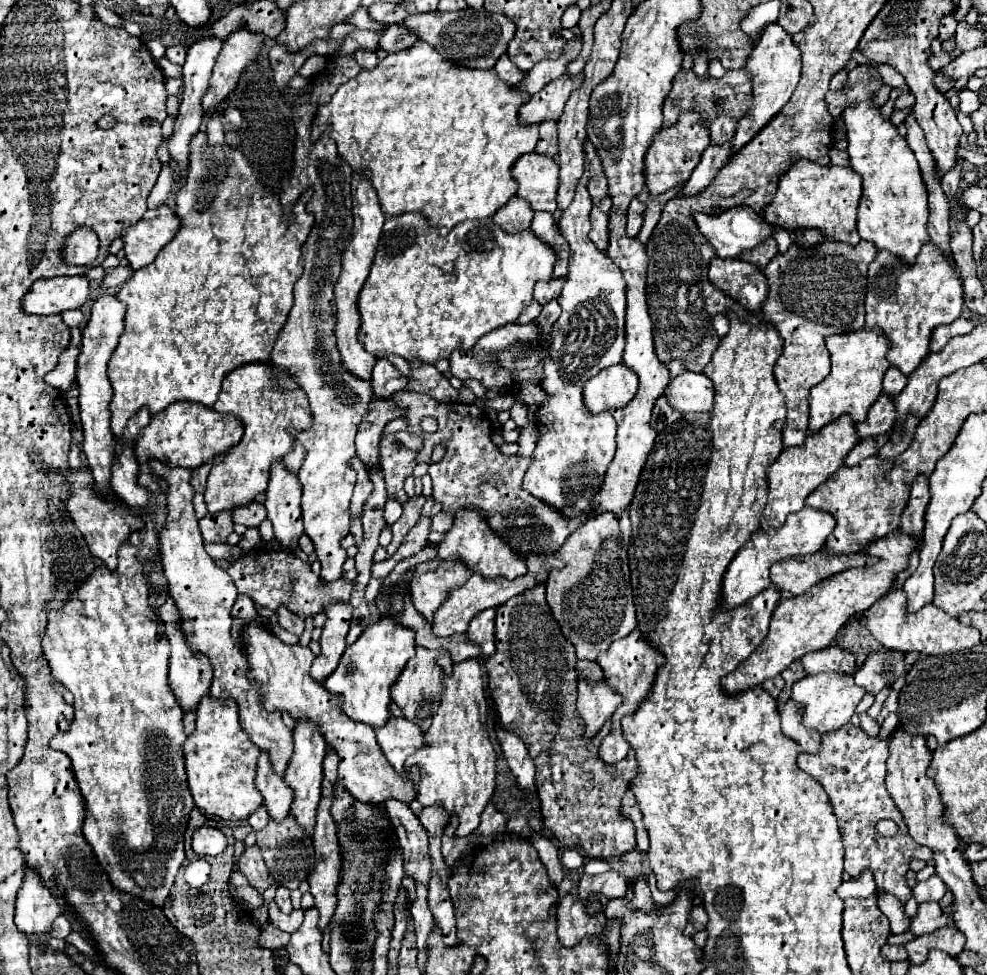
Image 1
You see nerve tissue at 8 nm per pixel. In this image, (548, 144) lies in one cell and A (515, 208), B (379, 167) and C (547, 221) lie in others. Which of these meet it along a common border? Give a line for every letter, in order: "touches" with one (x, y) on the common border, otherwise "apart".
A: apart
B: touches (538, 138)
C: apart

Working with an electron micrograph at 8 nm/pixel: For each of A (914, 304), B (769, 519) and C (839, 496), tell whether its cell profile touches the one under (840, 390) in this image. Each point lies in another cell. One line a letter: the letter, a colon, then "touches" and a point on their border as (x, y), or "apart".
A: touches (886, 338)
B: touches (834, 420)
C: apart

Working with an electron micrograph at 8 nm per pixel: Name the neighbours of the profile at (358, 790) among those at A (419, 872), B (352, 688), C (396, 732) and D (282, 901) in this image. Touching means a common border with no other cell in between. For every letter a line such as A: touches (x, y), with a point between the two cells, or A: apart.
A: touches (398, 800)
B: touches (342, 707)
C: touches (383, 754)
D: apart

